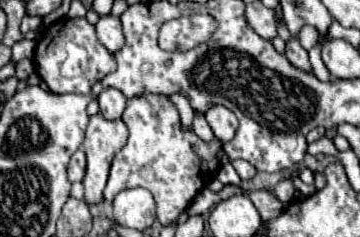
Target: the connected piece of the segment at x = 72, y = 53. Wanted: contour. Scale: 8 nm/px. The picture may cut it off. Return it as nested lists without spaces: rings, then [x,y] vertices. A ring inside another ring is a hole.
[[[64,17],[42,33],[34,51],[34,67],[50,91],[88,95],[96,81],[114,71],[114,59],[112,53],[98,41],[94,25],[90,25],[86,19]]]

